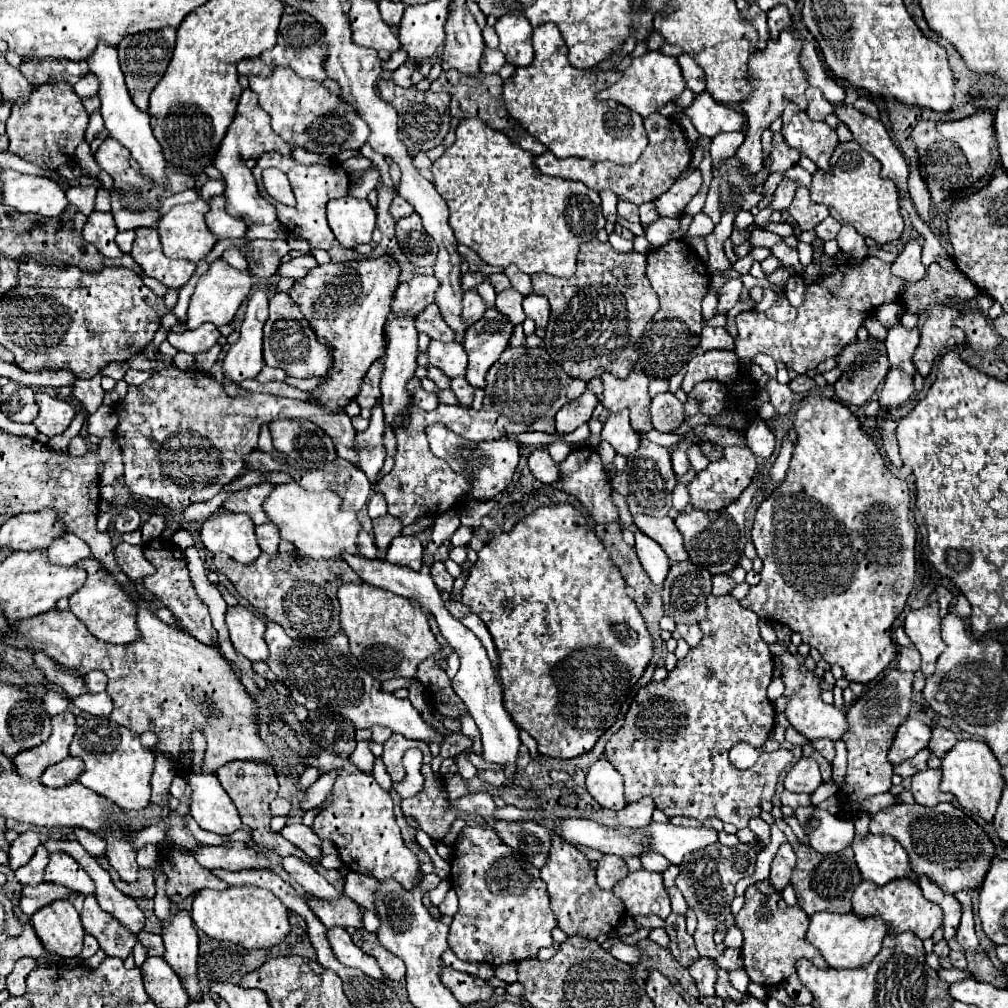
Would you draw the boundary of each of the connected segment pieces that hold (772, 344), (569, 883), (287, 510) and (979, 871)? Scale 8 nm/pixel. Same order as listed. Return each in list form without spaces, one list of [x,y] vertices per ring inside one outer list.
[[[867,255],[859,265],[837,265],[833,273],[819,277],[807,287],[805,299],[797,307],[797,319],[789,323],[775,323],[765,313],[739,313],[735,319],[739,329],[739,339],[735,341],[737,355],[751,359],[757,353],[767,353],[799,375],[815,369],[825,359],[837,357],[847,343],[857,339],[857,329],[877,307],[899,299],[905,281],[895,277],[889,267],[891,263],[873,255]]]
[[[555,833],[551,841],[551,855],[541,869],[541,879],[547,885],[555,919],[567,935],[583,935],[585,939],[595,941],[601,933],[613,933],[625,915],[623,901],[619,901],[613,891],[597,887],[595,869],[589,865],[589,859],[579,849],[563,843]]]
[[[297,481],[275,485],[275,491],[267,497],[265,513],[279,527],[281,539],[291,541],[299,555],[311,559],[341,559],[343,553],[361,555],[357,547],[357,535],[361,523],[355,511],[341,509],[341,497],[329,489],[321,493],[305,491]]]
[[[899,803],[893,809],[873,815],[869,823],[869,833],[891,835],[901,845],[909,845],[911,869],[917,875],[929,877],[949,895],[957,895],[959,891],[973,893],[985,879],[991,867],[991,859],[995,857],[995,845],[983,831],[983,827],[979,827],[973,817],[951,803],[941,803],[935,807]]]

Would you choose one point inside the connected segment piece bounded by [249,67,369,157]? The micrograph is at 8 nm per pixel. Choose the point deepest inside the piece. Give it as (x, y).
(303, 112)

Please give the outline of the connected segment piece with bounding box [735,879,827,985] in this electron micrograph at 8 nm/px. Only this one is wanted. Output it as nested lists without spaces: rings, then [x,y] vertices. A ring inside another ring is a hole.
[[[769,879],[747,887],[745,905],[737,913],[735,923],[743,931],[743,937],[745,937],[741,951],[743,951],[745,971],[751,981],[755,981],[759,985],[779,985],[789,975],[795,973],[795,963],[799,959],[809,959],[815,967],[827,969],[823,955],[805,941],[809,917],[797,905],[789,907],[783,901],[781,891],[777,891]]]

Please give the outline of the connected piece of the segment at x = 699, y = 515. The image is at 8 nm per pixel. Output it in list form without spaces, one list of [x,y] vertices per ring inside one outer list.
[[[693,509],[689,513],[681,511],[675,517],[675,525],[683,535],[683,543],[685,543],[685,549],[689,553],[689,561],[695,565],[707,567],[707,571],[711,575],[729,573],[739,563],[739,557],[741,557],[743,547],[747,543],[745,523],[737,523],[733,517],[729,519],[727,509],[721,509],[721,511]]]

